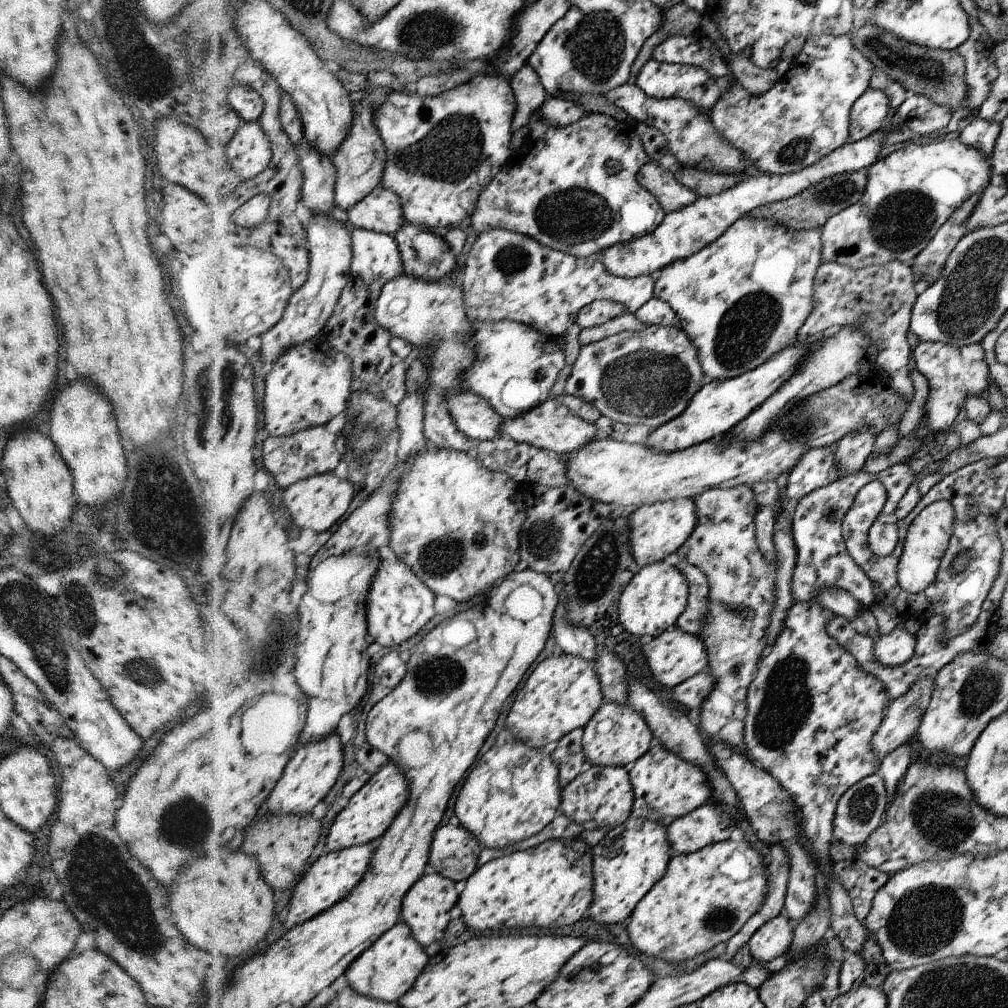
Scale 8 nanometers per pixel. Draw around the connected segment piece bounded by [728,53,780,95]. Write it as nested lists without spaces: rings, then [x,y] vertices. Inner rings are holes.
[[[746,53],[743,55],[731,54],[731,61],[728,64],[731,68],[731,75],[752,94],[759,95],[770,90],[780,77],[776,70],[757,67],[753,62],[750,62],[747,56]]]

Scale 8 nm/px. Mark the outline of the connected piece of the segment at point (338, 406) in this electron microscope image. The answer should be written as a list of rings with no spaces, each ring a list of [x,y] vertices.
[[[324,336],[289,350],[274,364],[270,374],[263,408],[266,429],[272,437],[289,437],[330,424],[338,414],[348,410],[352,382],[356,378],[349,354],[330,346]]]

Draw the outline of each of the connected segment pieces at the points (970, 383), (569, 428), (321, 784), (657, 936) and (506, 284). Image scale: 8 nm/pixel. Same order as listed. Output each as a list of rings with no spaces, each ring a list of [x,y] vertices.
[[[940,341],[920,342],[912,352],[912,366],[928,381],[929,391],[927,401],[923,406],[924,415],[922,419],[926,417],[930,432],[948,432],[950,426],[954,424],[958,412],[962,410],[964,401],[968,397],[982,397],[986,400],[985,393],[991,387],[989,364],[980,343],[956,348],[951,344],[944,344]]]
[[[552,396],[528,413],[522,413],[516,418],[502,419],[501,434],[508,435],[516,442],[532,445],[542,451],[552,451],[561,456],[577,451],[597,437],[604,436],[598,432],[595,423],[586,422],[581,416],[575,415],[560,399]]]
[[[336,731],[321,741],[314,741],[299,747],[293,759],[286,767],[282,780],[272,796],[268,798],[265,810],[268,813],[285,815],[314,812],[314,808],[332,792],[344,772],[344,750],[342,738]]]
[[[726,839],[696,852],[673,857],[674,862],[669,862],[658,886],[653,886],[650,894],[646,893],[646,902],[637,904],[638,914],[628,918],[626,929],[632,946],[638,952],[668,962],[684,962],[708,952],[720,942],[730,940],[760,910],[767,889],[767,866],[762,864],[760,854],[756,854],[745,839],[738,842]]]
[[[492,229],[477,235],[463,265],[461,289],[464,291],[465,313],[470,321],[513,320],[526,323],[547,335],[560,336],[576,324],[581,310],[592,301],[606,299],[622,303],[628,312],[635,313],[653,297],[652,276],[626,278],[610,274],[598,255],[576,258],[554,250],[537,239],[508,229]]]

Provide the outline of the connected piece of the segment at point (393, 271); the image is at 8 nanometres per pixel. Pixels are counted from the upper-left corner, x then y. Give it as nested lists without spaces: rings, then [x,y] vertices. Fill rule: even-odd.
[[[356,228],[353,232],[353,276],[362,277],[368,284],[380,282],[386,286],[405,272],[401,246],[395,235]]]

